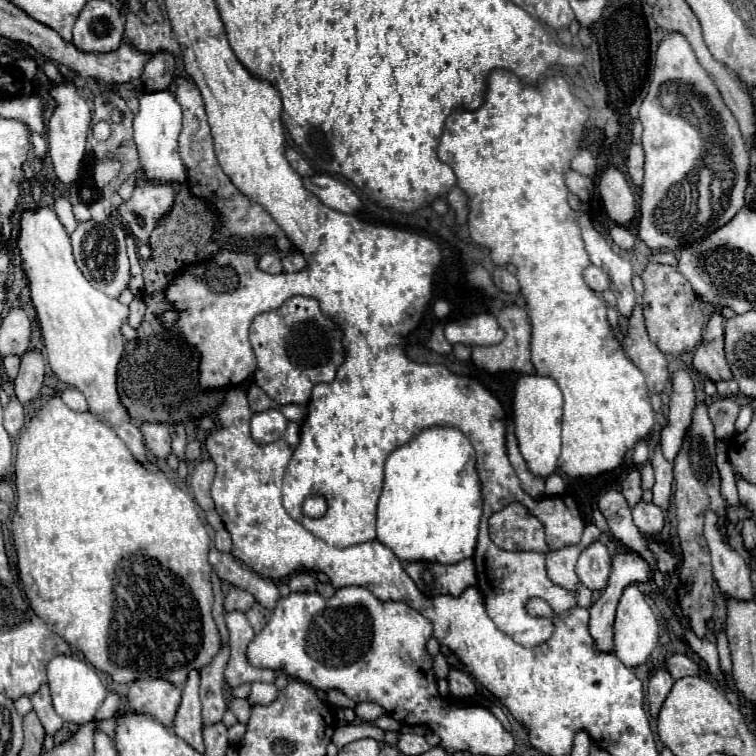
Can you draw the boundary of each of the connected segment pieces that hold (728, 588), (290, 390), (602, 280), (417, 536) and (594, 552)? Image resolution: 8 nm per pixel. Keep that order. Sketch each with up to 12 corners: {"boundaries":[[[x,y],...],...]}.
{"boundaries":[[[705,513],[713,577],[725,599],[751,601],[751,569]],[[313,297],[251,323],[255,383],[307,405],[343,363],[341,329]],[[589,265],[583,279],[593,291],[609,287],[607,275],[599,267]],[[431,427],[389,455],[377,539],[399,561],[473,557],[475,449]],[[601,541],[585,547],[575,573],[601,591],[611,573],[611,555]]]}

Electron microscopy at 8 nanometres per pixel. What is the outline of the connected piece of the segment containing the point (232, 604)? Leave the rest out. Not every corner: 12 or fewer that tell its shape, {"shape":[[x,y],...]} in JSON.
{"shape":[[231,587],[225,597],[225,611],[249,611],[255,597]]}

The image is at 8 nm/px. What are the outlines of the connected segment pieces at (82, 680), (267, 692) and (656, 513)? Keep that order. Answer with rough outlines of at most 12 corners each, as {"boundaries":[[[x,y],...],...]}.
{"boundaries":[[[57,655],[47,665],[53,707],[85,725],[107,695],[83,659]],[[253,683],[249,703],[269,705],[279,689],[273,683]],[[653,503],[633,507],[633,523],[641,533],[657,535],[665,513]]]}

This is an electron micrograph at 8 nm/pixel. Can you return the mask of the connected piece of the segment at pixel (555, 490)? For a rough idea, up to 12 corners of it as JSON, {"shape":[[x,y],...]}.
{"shape":[[557,473],[545,479],[547,495],[565,493],[565,481]]}

